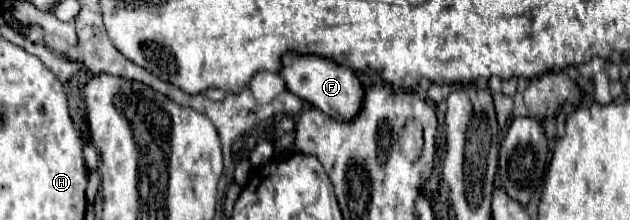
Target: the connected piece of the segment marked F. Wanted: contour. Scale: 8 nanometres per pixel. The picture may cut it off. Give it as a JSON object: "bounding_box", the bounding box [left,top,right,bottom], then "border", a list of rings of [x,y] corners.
{"bounding_box":[279,53,365,121],"border":[[[287,53],[283,57],[283,69],[281,69],[279,75],[285,79],[291,93],[299,95],[301,99],[305,99],[307,103],[311,103],[313,107],[321,109],[325,115],[329,115],[337,121],[353,119],[363,105],[365,91],[363,91],[359,77],[349,67],[337,65],[329,59],[323,59],[323,57],[317,57],[317,55]]]}

